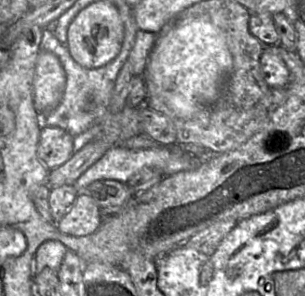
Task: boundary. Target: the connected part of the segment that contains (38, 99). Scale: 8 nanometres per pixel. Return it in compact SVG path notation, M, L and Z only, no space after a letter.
M40 51L33 74L33 104L39 114L47 114L61 102L66 88L66 74L58 57Z

